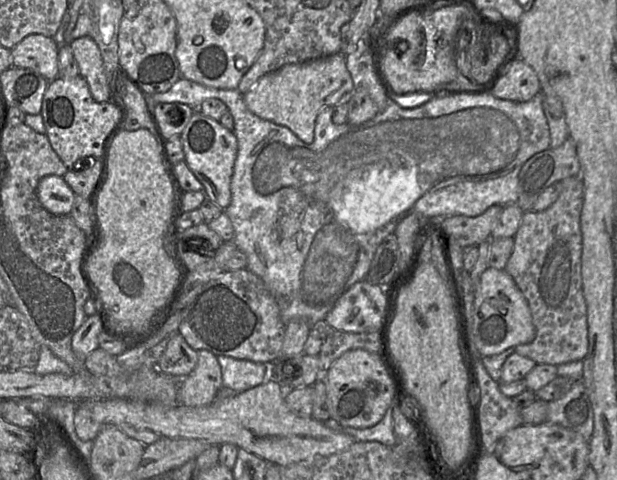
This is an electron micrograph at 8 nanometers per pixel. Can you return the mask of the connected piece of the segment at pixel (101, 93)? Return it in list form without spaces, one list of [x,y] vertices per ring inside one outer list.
[[[84,36],[73,40],[70,47],[93,99],[98,103],[108,102],[108,80],[97,44],[91,37]]]

